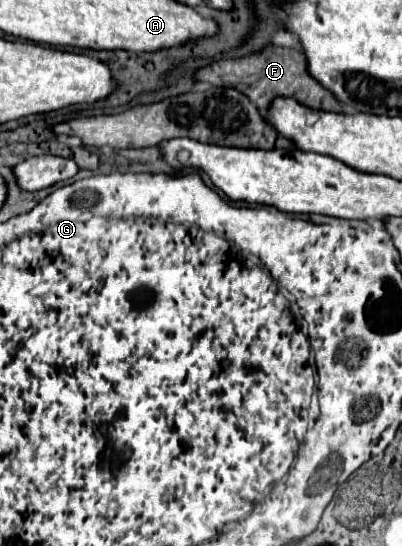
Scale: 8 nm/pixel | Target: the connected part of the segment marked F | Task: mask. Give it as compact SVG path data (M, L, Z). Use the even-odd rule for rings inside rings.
M266 47L258 55L242 57L242 59L228 59L228 61L216 61L196 73L196 81L206 81L216 87L234 87L240 93L248 95L250 101L260 109L260 113L266 113L272 99L276 97L292 97L300 105L312 107L312 109L326 109L326 111L342 111L340 101L320 83L312 77L308 77L308 63L304 53L296 49L286 47ZM322 89L322 97L320 97Z

